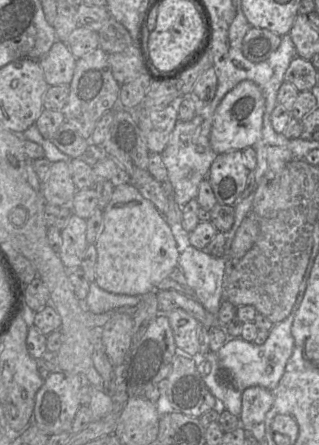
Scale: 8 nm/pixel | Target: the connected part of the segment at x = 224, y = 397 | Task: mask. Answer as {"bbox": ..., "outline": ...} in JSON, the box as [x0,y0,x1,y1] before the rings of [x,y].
{"bbox":[199,312,296,417],"outline":[[[296,312],[282,322],[274,324],[266,341],[260,345],[247,342],[241,338],[229,338],[217,353],[209,351],[201,353],[202,362],[199,371],[209,390],[217,399],[221,410],[230,411],[239,417],[242,407],[242,393],[251,386],[261,386],[275,393],[286,366],[293,355],[295,341],[292,334],[292,324]]]}

